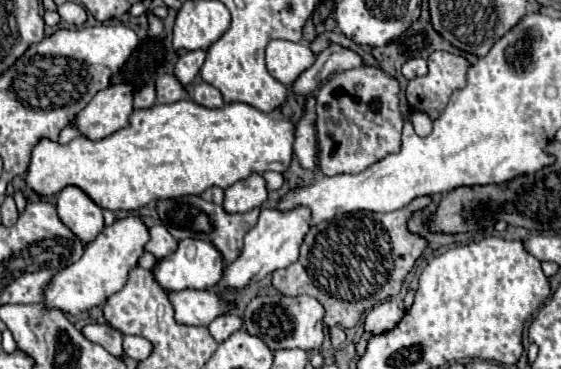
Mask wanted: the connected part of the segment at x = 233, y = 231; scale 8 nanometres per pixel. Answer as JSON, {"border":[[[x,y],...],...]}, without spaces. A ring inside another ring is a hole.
{"border":[[[200,196],[158,200],[156,210],[158,210],[162,224],[166,226],[166,230],[170,230],[170,234],[176,240],[186,240],[186,238],[210,240],[210,244],[214,244],[218,248],[218,252],[222,254],[226,264],[230,264],[230,262],[234,262],[234,258],[238,258],[238,254],[242,250],[242,238],[258,222],[258,214],[260,214],[260,208],[254,208],[244,214],[226,214],[222,206],[206,202]]]}

